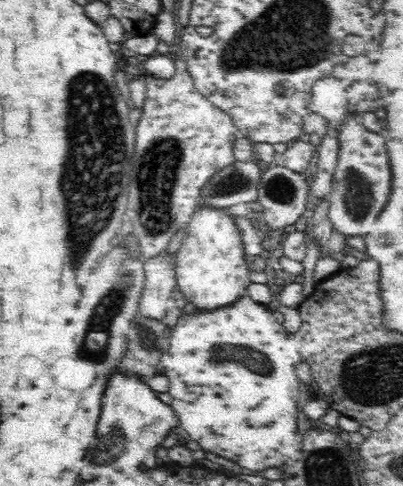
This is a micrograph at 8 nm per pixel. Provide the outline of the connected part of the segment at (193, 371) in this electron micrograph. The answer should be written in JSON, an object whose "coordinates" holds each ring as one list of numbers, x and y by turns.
{"coordinates":[[248,296,240,297,232,304,217,308,213,311,193,311,190,314,181,315,177,324,169,331,166,339,167,350,160,357,159,364,164,369,166,378,170,380,168,394,172,396,172,408,174,408,177,423,180,424,180,428,194,442,198,442,204,453,212,452,216,456,222,456,222,458,232,460,232,462,235,462,238,466,242,466,242,468,248,468,248,470,264,470,265,468,279,468,300,450,302,435,298,431,297,412,298,403,303,395,304,387,294,371,294,365,298,364,300,360,298,362,292,362,292,358,296,356,294,354,294,348,296,346,292,346,294,344,292,340,288,342,288,334,290,332,286,332,284,325,278,323,278,320,274,318,272,311,268,309,267,305,254,302]]}

